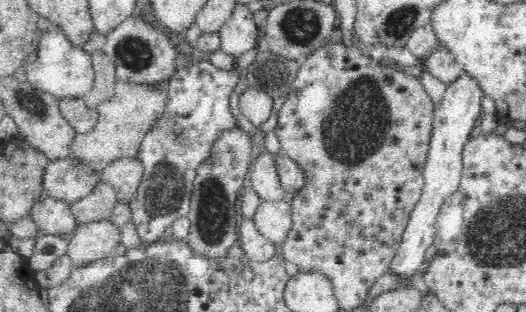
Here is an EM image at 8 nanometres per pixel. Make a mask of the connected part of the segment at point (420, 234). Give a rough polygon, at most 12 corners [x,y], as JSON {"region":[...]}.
{"region":[[464,73],[434,111],[421,198],[390,272],[419,271],[438,209],[458,191],[462,145],[481,115]]}

